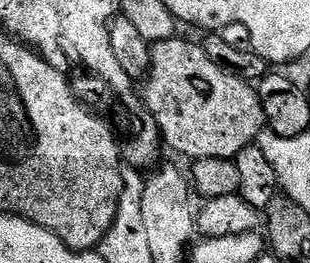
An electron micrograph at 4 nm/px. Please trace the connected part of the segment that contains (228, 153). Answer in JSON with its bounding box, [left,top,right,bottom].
[141,38,265,161]

